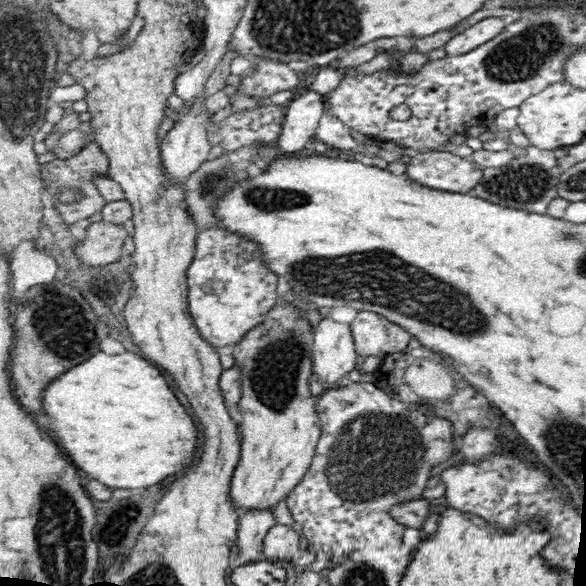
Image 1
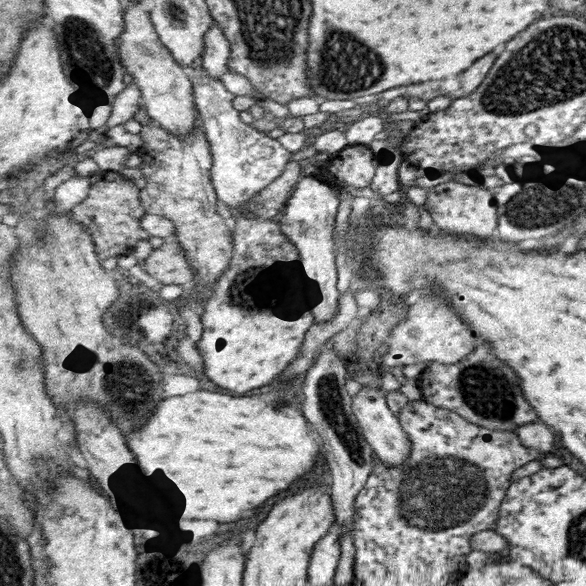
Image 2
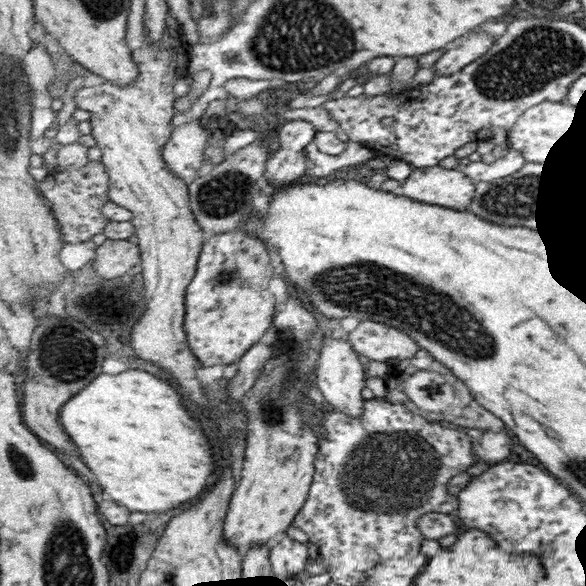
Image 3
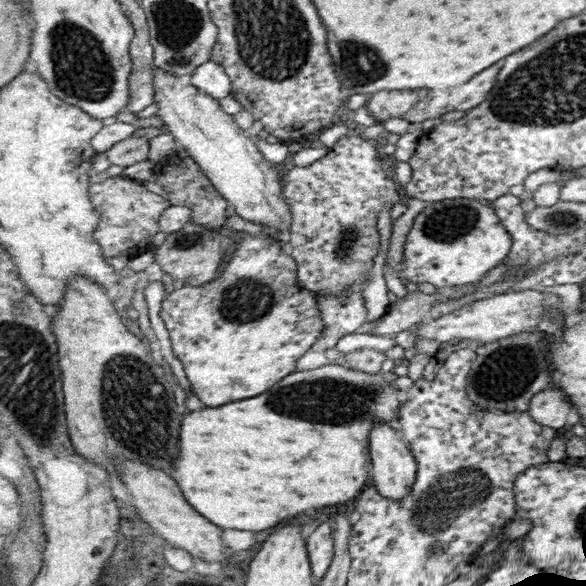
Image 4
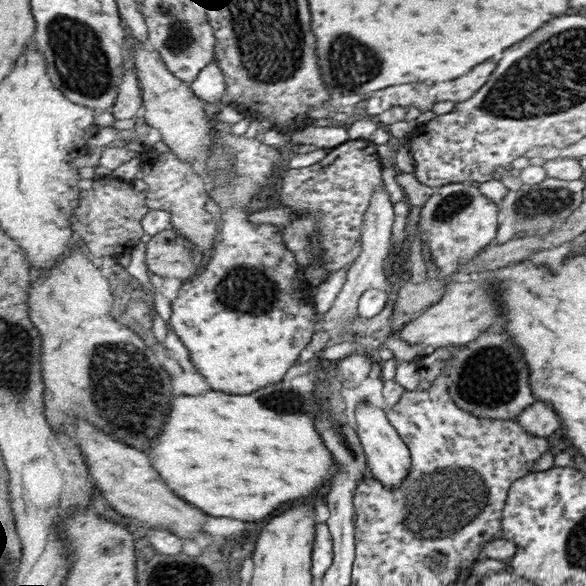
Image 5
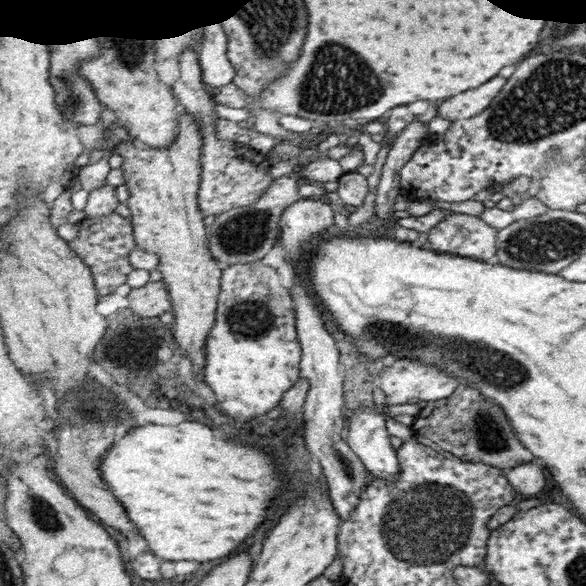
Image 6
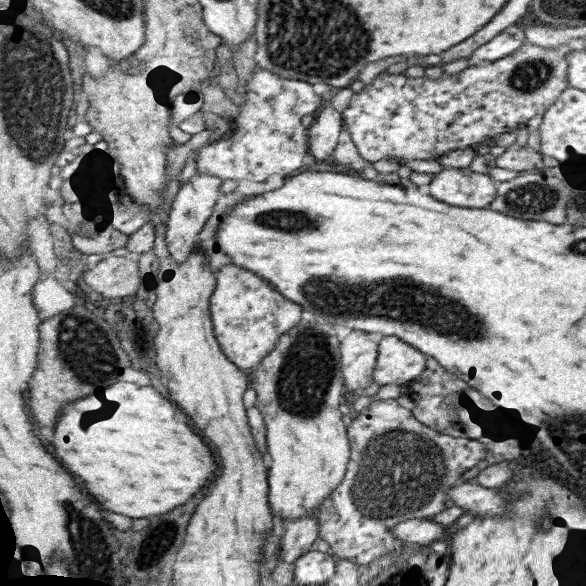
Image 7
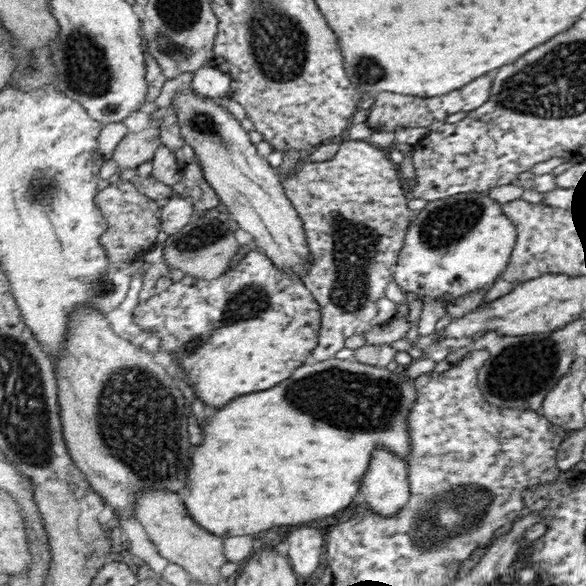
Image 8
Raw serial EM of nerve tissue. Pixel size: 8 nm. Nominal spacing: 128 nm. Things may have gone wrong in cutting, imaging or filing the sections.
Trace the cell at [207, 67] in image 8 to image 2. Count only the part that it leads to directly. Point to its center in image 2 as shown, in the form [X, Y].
[219, 49]

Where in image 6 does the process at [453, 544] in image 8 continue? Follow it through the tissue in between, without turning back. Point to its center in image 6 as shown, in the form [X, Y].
[400, 550]

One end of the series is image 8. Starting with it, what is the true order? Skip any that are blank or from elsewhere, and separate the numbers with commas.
8, 4, 5, 2, 6, 3, 1, 7

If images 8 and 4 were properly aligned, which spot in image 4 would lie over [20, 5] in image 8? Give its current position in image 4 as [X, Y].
[18, 13]

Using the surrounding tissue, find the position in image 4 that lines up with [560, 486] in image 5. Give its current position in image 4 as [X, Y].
[562, 474]

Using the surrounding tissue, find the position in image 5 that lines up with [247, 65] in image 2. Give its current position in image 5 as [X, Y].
[245, 70]

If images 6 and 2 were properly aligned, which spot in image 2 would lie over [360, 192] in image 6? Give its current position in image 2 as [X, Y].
[363, 164]

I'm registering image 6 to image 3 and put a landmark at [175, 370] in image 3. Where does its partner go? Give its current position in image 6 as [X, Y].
[204, 417]

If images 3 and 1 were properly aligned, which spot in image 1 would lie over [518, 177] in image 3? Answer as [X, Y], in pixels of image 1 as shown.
[524, 167]

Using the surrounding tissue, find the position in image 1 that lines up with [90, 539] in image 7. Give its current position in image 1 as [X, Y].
[57, 505]

